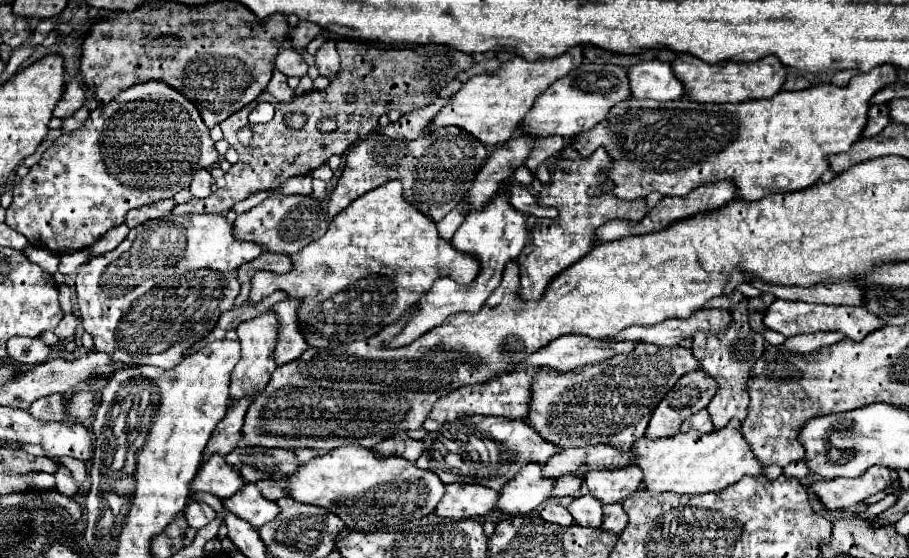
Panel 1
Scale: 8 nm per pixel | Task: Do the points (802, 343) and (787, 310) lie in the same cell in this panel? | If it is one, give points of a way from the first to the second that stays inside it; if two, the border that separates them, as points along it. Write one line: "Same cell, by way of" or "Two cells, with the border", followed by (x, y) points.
Two cells, with the border (787, 338), (802, 334), (818, 332), (839, 332), (843, 333), (844, 338)

